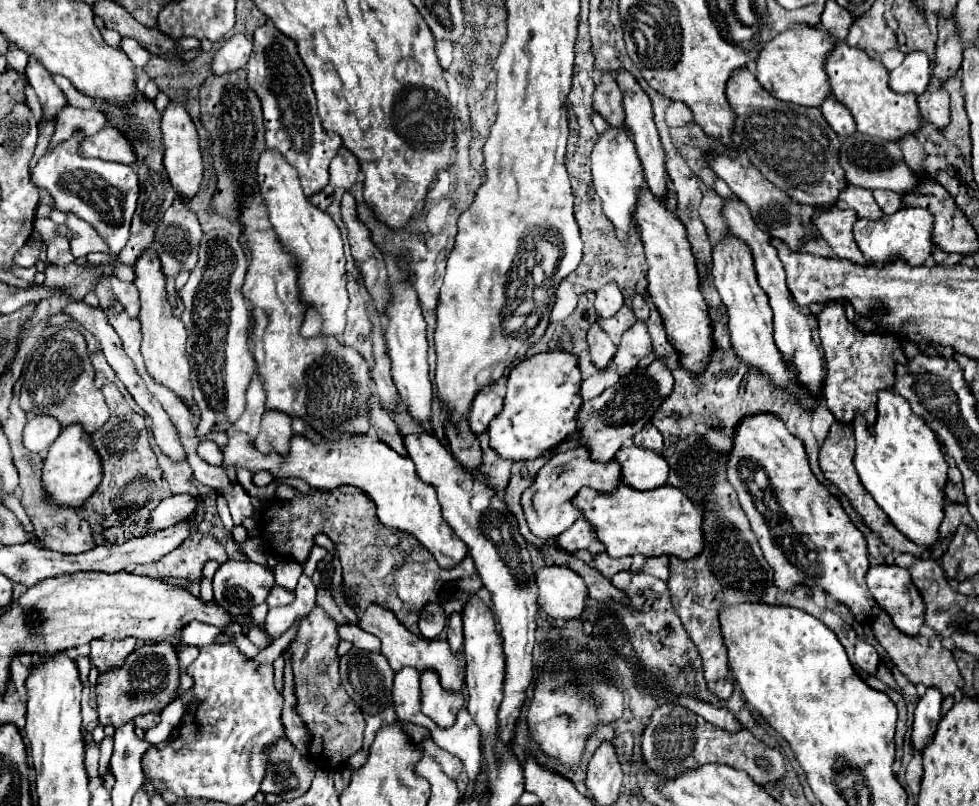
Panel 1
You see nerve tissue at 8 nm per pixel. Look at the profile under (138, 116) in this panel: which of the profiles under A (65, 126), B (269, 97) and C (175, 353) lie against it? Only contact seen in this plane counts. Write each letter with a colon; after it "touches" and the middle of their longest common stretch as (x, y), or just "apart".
A: touches (106, 117)
B: apart
C: touches (140, 256)

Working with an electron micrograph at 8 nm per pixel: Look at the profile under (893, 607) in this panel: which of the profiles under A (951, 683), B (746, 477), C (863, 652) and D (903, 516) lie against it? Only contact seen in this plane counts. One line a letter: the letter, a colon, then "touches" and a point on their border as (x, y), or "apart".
A: touches (895, 625)
B: touches (869, 591)
C: apart
D: apart

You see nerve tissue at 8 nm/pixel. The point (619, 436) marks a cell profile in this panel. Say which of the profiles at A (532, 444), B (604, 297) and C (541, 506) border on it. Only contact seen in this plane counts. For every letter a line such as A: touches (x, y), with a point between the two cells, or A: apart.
A: touches (577, 415)
B: apart
C: touches (592, 458)

